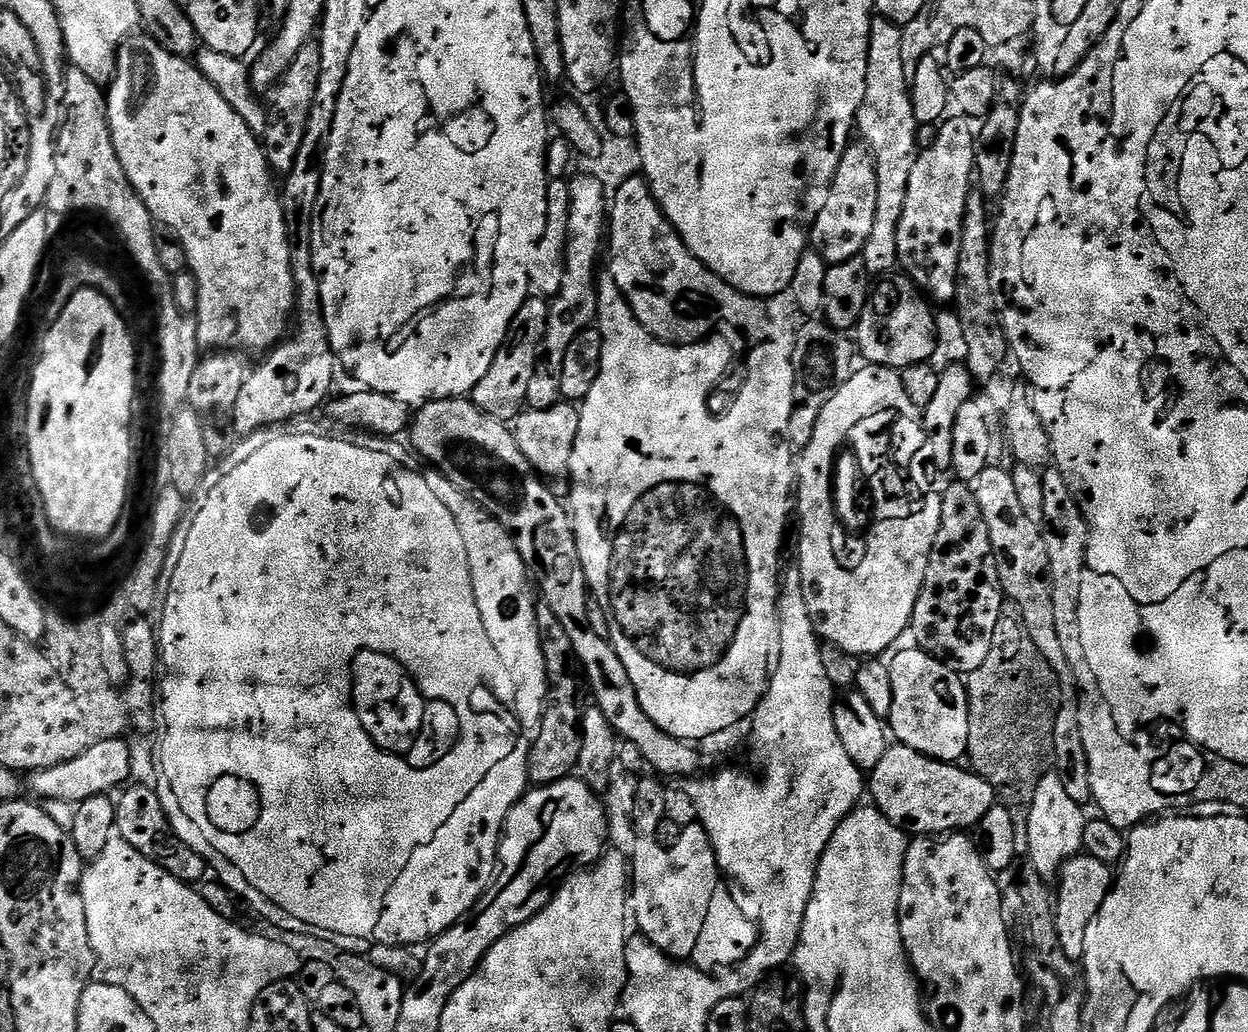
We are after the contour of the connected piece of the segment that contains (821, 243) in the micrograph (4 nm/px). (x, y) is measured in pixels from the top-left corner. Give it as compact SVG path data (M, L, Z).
M849 143L847 150L842 154L842 162L838 162L836 176L830 186L830 194L826 198L826 206L816 216L810 233L810 244L828 266L841 264L847 260L857 259L863 253L866 242L870 238L870 229L874 227L874 210L878 210L878 174L876 163L867 143Z

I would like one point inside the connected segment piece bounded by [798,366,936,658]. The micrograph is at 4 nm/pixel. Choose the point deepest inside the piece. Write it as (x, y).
(861, 587)

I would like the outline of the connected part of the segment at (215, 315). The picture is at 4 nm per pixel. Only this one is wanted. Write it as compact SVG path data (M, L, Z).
M156 44L156 92L153 93L152 100L148 100L147 107L142 113L136 114L132 120L128 119L128 75L123 70L117 71L113 76L111 84L107 85L106 95L108 97L108 123L116 126L124 124L118 128L122 137L116 141L116 153L122 162L122 170L126 170L126 178L134 186L134 190L142 198L142 202L147 206L153 221L159 222L163 227L171 230L176 239L186 250L188 255L188 268L196 276L198 282L198 306L194 313L196 321L196 336L201 345L208 350L245 350L244 348L264 348L271 349L285 339L290 328L290 321L294 316L296 307L296 279L292 273L292 242L288 234L288 223L282 214L280 205L280 193L277 185L272 185L273 173L268 166L268 159L264 156L264 149L257 133L242 122L242 118L218 94L218 90L201 74L191 59L183 56L176 56L173 52L168 52L161 44Z

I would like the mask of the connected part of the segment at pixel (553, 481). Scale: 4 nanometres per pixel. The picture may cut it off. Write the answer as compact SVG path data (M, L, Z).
M561 402L546 410L528 408L514 421L518 450L526 454L526 462L530 462L537 476L547 481L548 488L558 498L567 497L570 492L570 458L574 454L574 442L578 438L579 421L580 409L572 402Z

